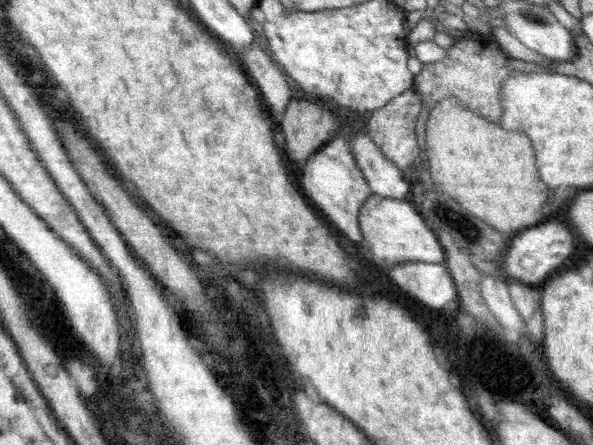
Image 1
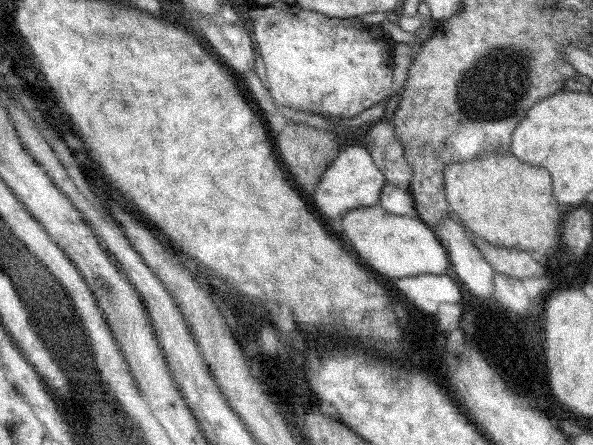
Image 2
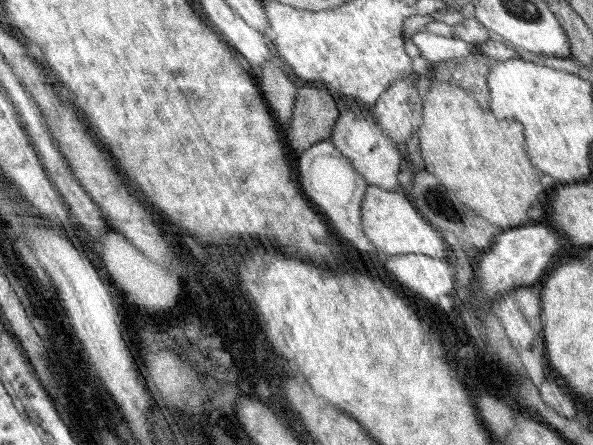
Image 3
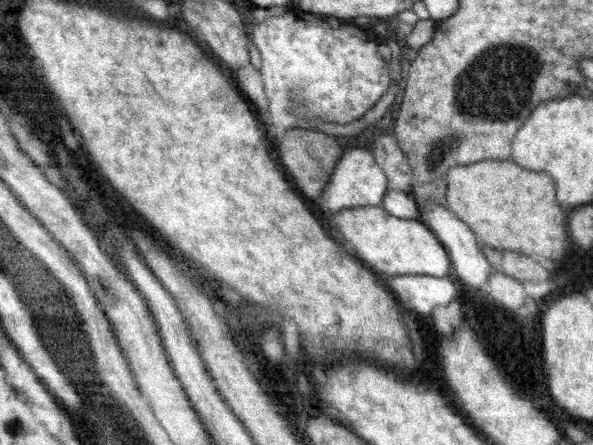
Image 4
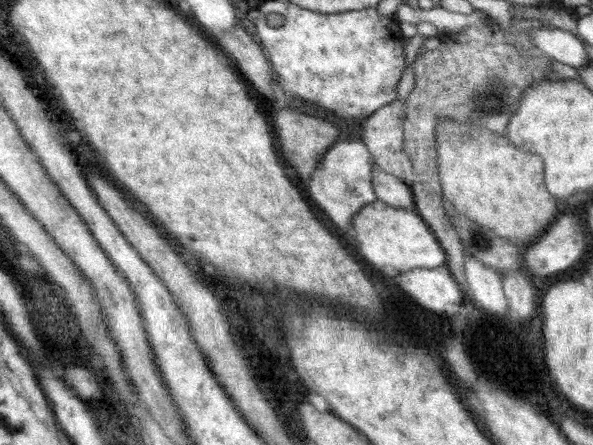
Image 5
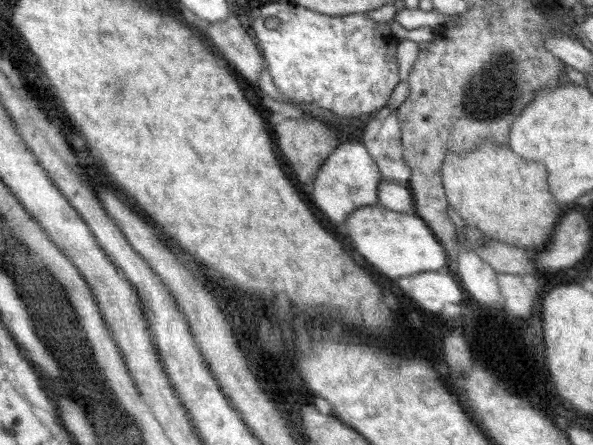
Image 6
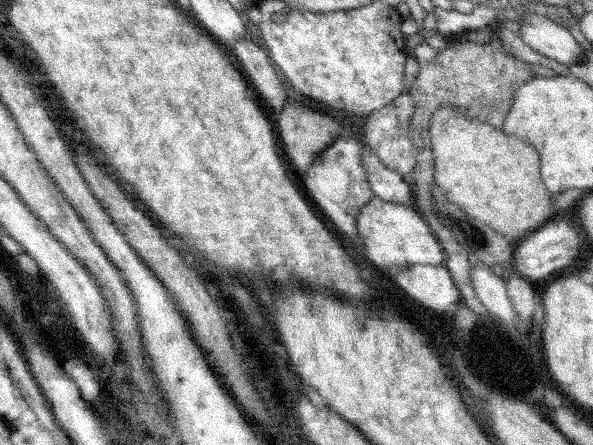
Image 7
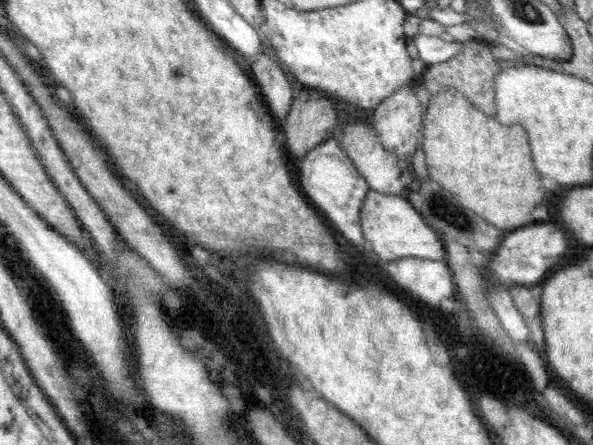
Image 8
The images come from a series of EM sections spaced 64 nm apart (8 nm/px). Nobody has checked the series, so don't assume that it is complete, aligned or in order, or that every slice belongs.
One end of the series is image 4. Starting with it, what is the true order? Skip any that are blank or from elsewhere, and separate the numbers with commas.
4, 2, 6, 5, 7, 1, 8, 3

